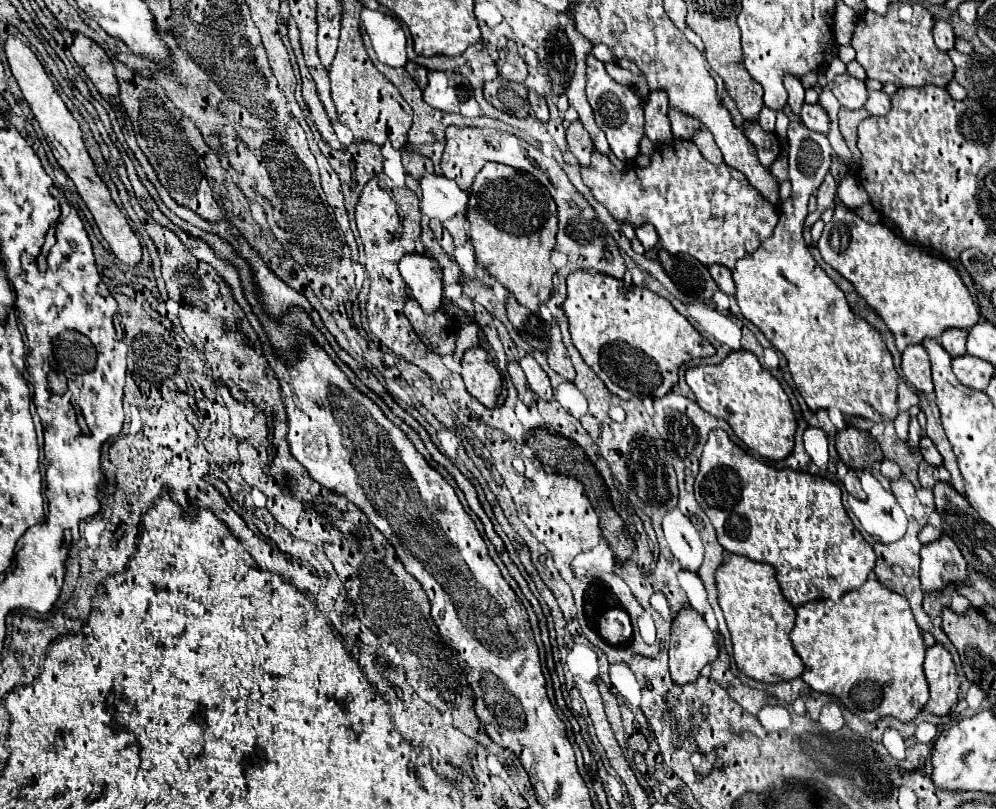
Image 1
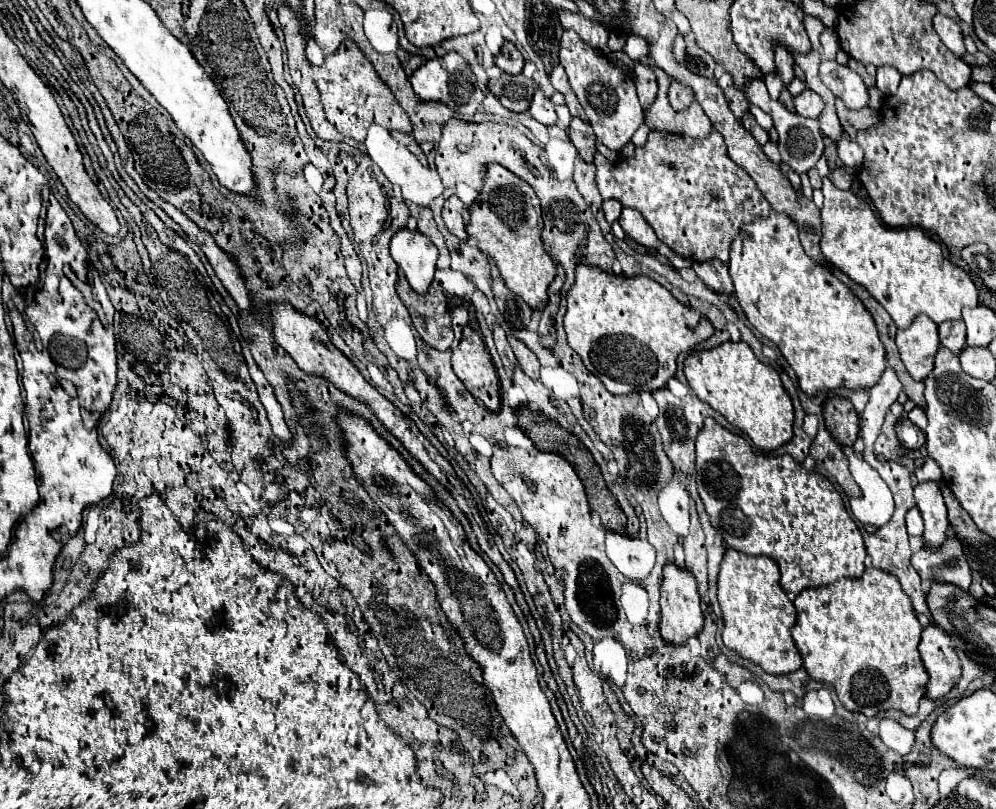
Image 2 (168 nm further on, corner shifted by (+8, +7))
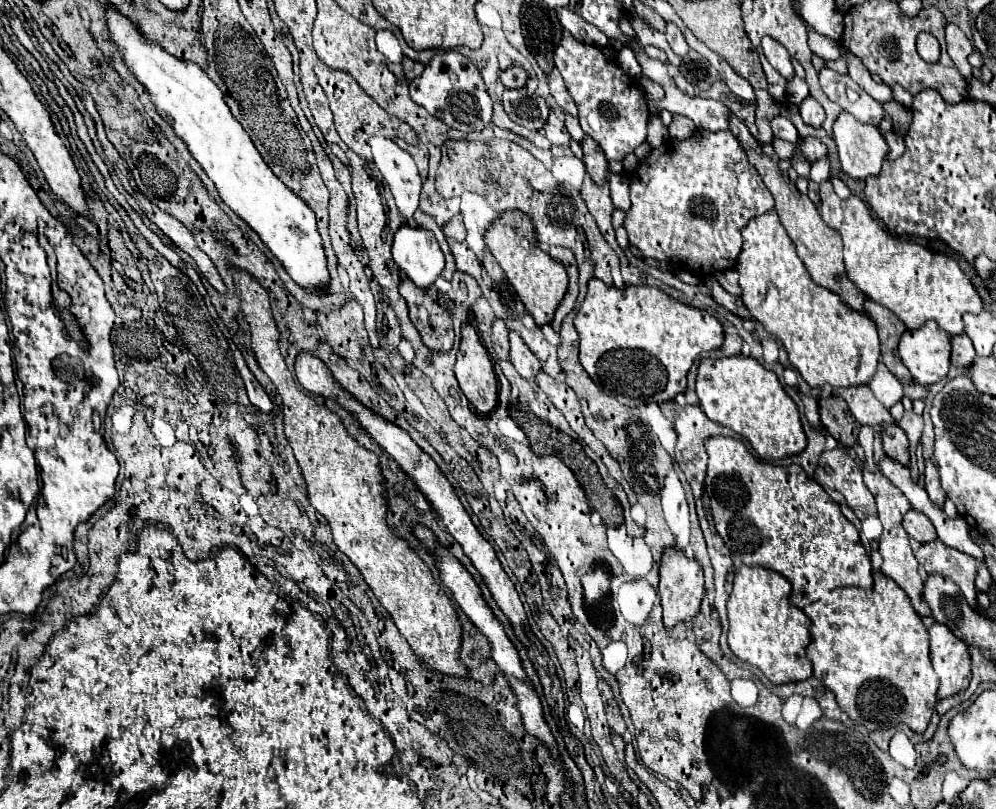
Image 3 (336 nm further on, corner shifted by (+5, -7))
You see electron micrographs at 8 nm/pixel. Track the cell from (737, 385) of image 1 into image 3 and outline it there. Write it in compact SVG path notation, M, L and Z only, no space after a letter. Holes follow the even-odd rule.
M733 355L723 359L703 359L697 369L697 397L711 421L749 439L761 459L771 461L797 455L807 445L797 405L783 391L777 375L753 357Z

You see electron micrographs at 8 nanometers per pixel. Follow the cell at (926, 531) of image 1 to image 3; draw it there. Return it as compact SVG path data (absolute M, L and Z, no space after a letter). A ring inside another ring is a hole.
M911 509L911 511L903 517L903 527L905 527L907 535L909 535L911 539L915 539L917 543L927 543L927 541L931 541L931 539L937 539L933 523L931 523L923 513L919 513L919 511L915 511L915 509Z

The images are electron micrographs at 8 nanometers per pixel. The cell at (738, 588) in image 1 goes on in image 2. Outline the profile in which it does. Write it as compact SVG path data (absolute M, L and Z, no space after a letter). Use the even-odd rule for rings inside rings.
M726 549L718 575L718 601L724 615L722 639L728 649L774 675L792 673L802 667L804 661L790 635L790 629L796 623L796 607L780 587L780 569L770 557L750 557Z

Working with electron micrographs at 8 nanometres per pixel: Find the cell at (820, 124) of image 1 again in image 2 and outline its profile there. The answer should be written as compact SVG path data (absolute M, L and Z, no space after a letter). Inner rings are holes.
M804 89L798 97L794 97L794 107L798 115L818 119L822 113L822 97L812 89Z

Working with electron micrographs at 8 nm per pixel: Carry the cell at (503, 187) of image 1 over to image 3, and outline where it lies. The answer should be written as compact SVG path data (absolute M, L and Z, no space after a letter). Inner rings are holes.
M505 211L497 217L485 233L485 245L505 271L509 283L515 287L529 315L537 325L553 321L553 313L567 291L567 273L561 263L553 261L547 253L537 247L537 231L533 219L523 211Z

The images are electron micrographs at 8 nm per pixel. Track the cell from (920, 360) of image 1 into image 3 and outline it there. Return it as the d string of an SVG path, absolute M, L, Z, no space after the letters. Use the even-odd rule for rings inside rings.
M927 321L919 331L905 331L899 343L903 365L923 387L947 377L949 351L949 335L941 331L935 321Z

